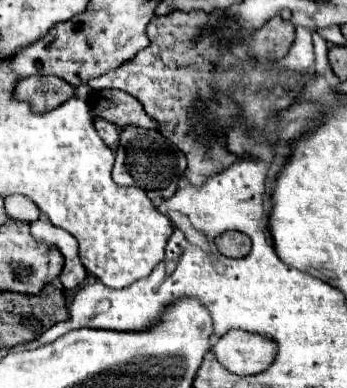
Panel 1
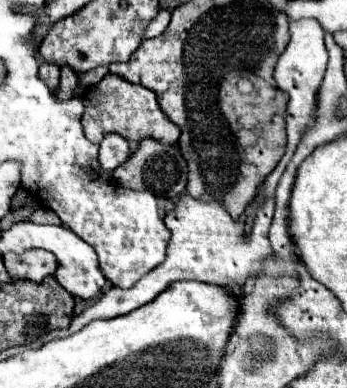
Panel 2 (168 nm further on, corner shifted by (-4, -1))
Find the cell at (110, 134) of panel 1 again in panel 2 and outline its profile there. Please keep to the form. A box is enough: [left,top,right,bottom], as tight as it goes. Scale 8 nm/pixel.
[100,133,130,171]

